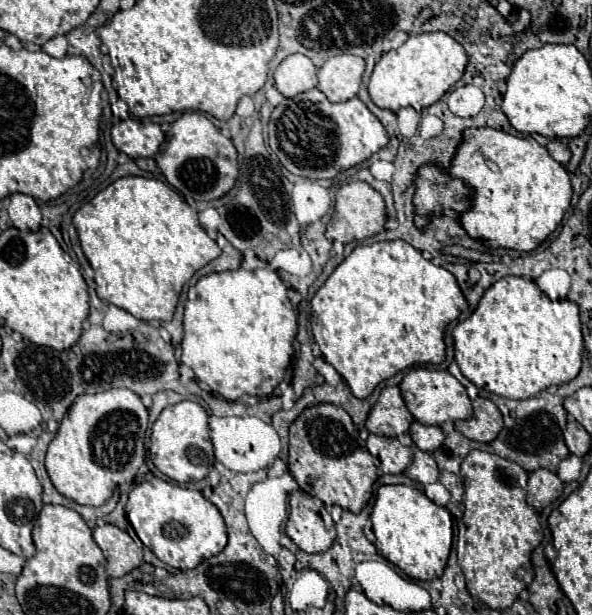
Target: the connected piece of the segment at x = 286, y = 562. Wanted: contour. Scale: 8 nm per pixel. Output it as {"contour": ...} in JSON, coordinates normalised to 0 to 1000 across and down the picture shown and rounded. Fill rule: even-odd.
{"contour":[[[475,891],[471,904],[468,904],[468,914],[471,914],[471,920],[475,920],[481,930],[495,930],[495,920],[498,920],[498,901],[488,898],[485,891]]]}

